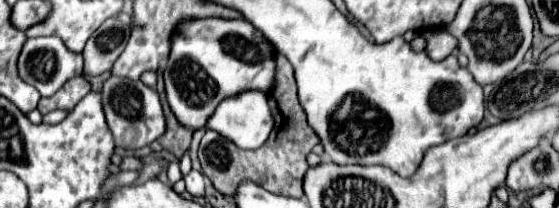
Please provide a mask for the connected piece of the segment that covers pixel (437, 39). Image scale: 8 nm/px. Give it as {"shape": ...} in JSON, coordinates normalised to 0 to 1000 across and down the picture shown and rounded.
{"shape":[[[760,149],[757,178],[764,188],[760,245],[775,293],[789,293],[789,284],[803,274],[818,226],[818,197],[810,197],[810,178],[796,149]]]}

